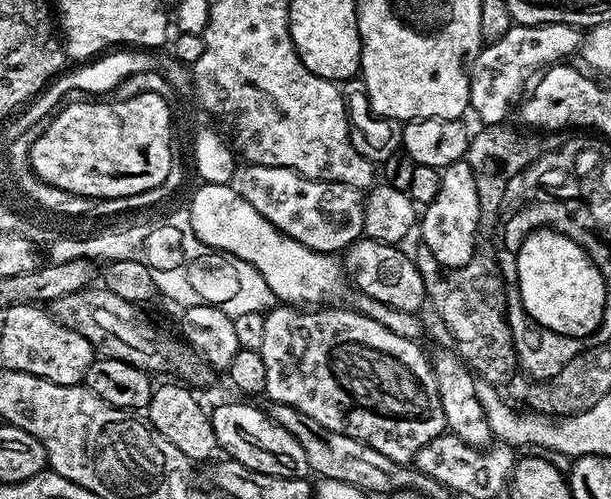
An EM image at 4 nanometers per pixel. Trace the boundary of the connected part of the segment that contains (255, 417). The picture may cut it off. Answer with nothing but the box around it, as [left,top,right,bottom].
[210,401,310,479]

